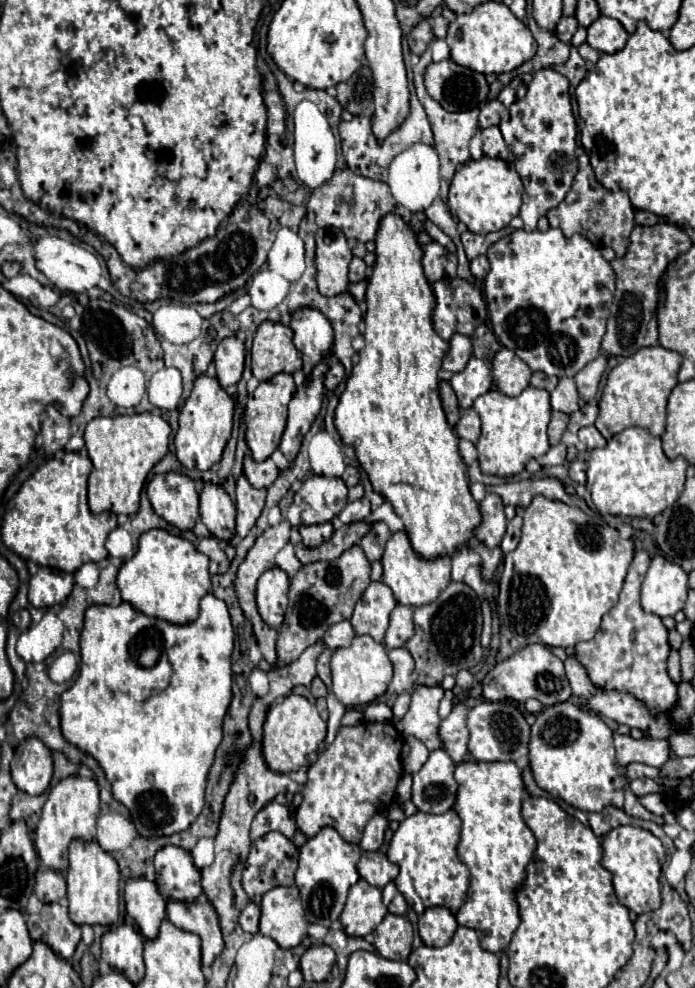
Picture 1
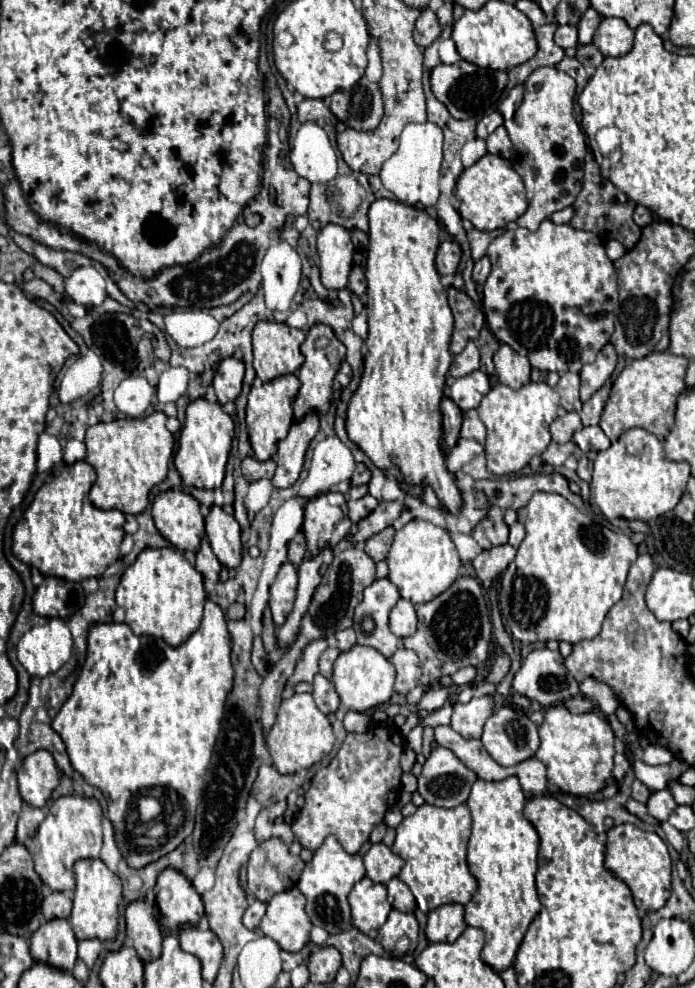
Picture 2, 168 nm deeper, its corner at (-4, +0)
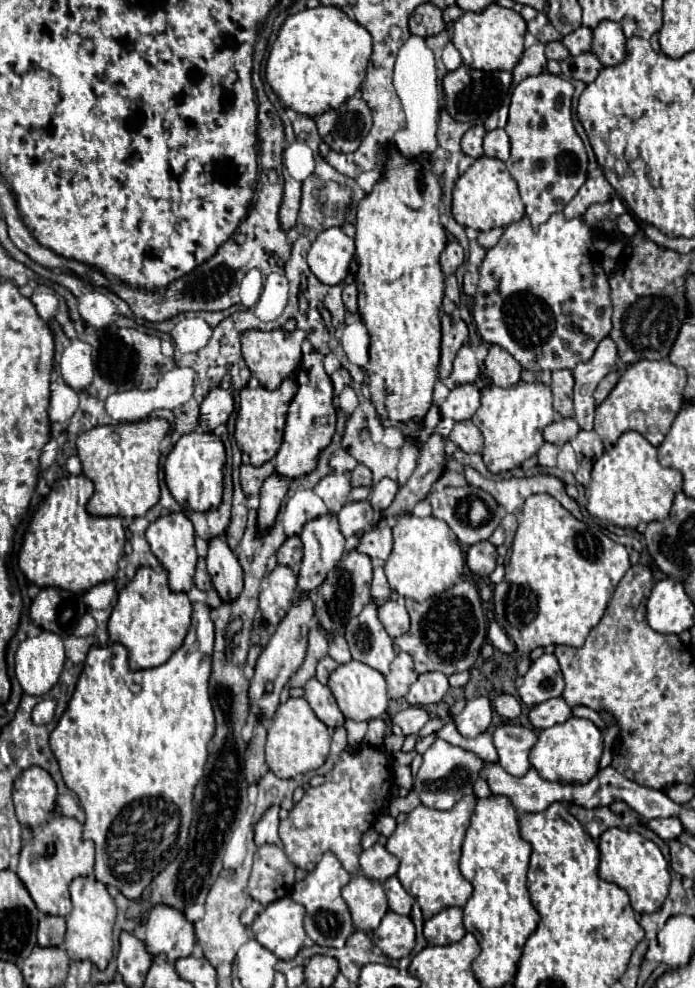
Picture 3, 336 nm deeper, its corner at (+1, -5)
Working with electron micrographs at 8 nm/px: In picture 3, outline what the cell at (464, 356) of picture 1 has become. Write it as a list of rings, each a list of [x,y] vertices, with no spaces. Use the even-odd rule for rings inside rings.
[[[463,345],[453,361],[453,373],[447,379],[443,379],[443,383],[449,389],[455,389],[459,385],[473,383],[477,379],[477,375],[479,375],[479,365],[477,365],[475,351],[469,345]]]

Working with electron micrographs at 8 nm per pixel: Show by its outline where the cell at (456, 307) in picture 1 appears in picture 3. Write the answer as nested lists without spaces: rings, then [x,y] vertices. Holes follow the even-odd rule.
[[[449,315],[441,317],[441,361],[439,361],[441,379],[449,377],[453,369],[453,359],[467,339],[469,339],[469,331],[461,319]]]

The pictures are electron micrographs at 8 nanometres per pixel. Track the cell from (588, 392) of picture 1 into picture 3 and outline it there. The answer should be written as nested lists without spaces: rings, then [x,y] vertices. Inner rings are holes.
[[[605,337],[599,347],[595,349],[593,357],[585,363],[579,363],[573,369],[575,379],[575,421],[581,429],[591,431],[593,429],[593,413],[595,413],[595,399],[593,393],[599,385],[599,381],[617,367],[617,345],[611,341],[611,337]]]

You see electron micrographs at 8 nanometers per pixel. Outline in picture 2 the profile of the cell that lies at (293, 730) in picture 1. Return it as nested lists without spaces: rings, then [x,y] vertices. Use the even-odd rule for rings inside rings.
[[[294,694],[292,698],[282,700],[276,722],[266,736],[266,744],[276,770],[280,774],[294,774],[302,768],[310,768],[312,764],[320,762],[322,756],[326,756],[332,750],[334,732],[326,714],[318,710],[310,694]]]

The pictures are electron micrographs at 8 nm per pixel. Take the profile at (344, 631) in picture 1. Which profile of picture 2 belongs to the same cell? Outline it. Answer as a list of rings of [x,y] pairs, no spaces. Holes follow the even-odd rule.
[[[346,628],[346,630],[340,630],[340,632],[336,632],[336,648],[340,650],[340,652],[346,652],[346,650],[350,650],[354,644],[356,644],[356,634],[354,634],[354,630],[352,628]]]

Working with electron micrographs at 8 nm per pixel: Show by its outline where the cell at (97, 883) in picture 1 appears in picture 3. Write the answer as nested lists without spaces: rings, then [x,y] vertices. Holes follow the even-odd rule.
[[[93,877],[73,879],[69,891],[71,891],[73,911],[67,919],[67,935],[63,949],[71,961],[91,961],[93,965],[97,965],[99,971],[105,971],[109,959],[113,957],[113,925],[115,925],[117,907],[111,895],[107,893],[105,885],[101,885]]]

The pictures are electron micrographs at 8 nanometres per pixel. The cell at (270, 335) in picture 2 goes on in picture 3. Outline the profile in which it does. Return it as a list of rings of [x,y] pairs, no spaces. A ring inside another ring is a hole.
[[[251,329],[241,335],[241,353],[243,359],[251,371],[251,375],[259,381],[261,387],[265,389],[277,389],[283,379],[293,375],[301,363],[301,345],[307,339],[307,333],[301,329],[295,331],[283,331],[283,329],[273,329],[273,331],[259,331]]]

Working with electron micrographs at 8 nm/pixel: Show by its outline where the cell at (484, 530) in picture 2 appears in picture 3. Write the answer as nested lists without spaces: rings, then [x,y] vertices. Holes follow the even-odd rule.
[[[489,541],[471,545],[467,551],[467,565],[479,577],[489,577],[495,569],[495,561],[497,561],[497,549]]]

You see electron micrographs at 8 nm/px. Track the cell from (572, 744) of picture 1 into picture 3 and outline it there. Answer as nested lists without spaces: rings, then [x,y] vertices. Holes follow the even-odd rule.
[[[569,717],[565,723],[539,731],[539,741],[531,749],[529,761],[537,769],[537,773],[547,781],[583,785],[591,781],[591,777],[595,777],[595,773],[599,771],[601,753],[603,753],[601,731],[589,719]]]

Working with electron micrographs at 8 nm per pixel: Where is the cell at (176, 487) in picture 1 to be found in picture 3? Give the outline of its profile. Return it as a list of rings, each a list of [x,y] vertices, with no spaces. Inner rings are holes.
[[[171,513],[171,515],[159,517],[155,523],[149,525],[147,541],[149,541],[153,555],[161,561],[161,565],[167,571],[171,591],[187,593],[193,587],[193,573],[195,573],[195,563],[197,563],[195,531],[193,531],[191,521],[183,513]]]

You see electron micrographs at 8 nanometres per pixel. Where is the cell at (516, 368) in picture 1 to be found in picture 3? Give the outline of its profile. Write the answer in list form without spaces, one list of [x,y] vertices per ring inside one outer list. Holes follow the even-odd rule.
[[[491,345],[485,357],[485,371],[491,381],[499,387],[511,387],[521,379],[521,365],[519,361],[503,347]]]

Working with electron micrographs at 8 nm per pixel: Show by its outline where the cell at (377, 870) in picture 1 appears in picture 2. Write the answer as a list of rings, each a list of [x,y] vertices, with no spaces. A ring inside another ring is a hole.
[[[380,842],[380,844],[372,844],[372,848],[364,856],[364,866],[366,866],[366,876],[370,880],[388,884],[388,880],[398,876],[400,868],[404,866],[404,860]]]

